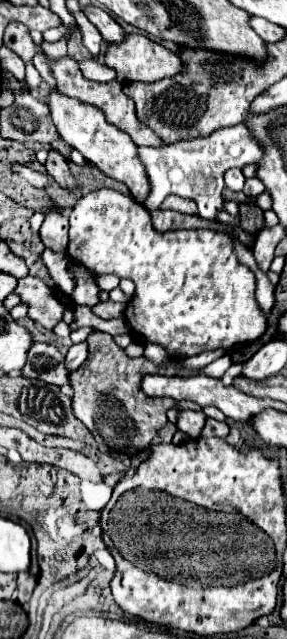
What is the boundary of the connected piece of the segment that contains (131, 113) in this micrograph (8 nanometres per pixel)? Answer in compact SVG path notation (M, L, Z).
M45 54L45 58L47 58L47 64L49 64L49 68L51 68L51 74L53 74L53 78L57 80L57 86L59 86L59 90L61 90L63 94L73 96L73 98L79 98L79 100L83 100L83 102L89 102L89 104L95 104L97 108L101 108L101 112L105 114L105 118L107 118L111 124L115 124L117 128L121 128L123 132L127 132L127 134L133 138L133 142L135 142L137 146L163 144L161 138L155 136L155 132L153 132L147 124L143 124L141 120L137 120L135 104L133 104L133 100L129 100L129 96L125 96L125 92L123 92L123 88L121 88L123 84L121 84L119 80L93 82L93 80L87 80L87 78L81 74L79 62L77 62L75 58L63 56L63 58L53 60L53 58L49 58L47 54Z

